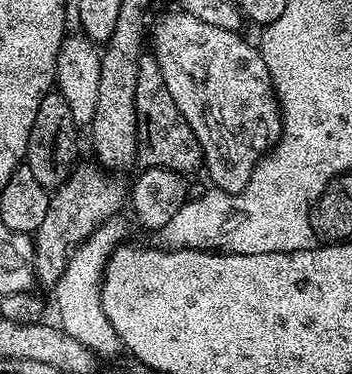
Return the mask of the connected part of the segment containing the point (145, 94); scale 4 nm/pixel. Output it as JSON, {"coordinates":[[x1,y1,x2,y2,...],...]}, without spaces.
{"coordinates":[[150,54,139,56,137,65,137,137,139,153,137,163,140,168,164,167,170,171,188,173,203,167,203,150,197,137,189,129,181,109,177,109,177,101,169,93,165,85,165,77,161,77,161,69]]}

